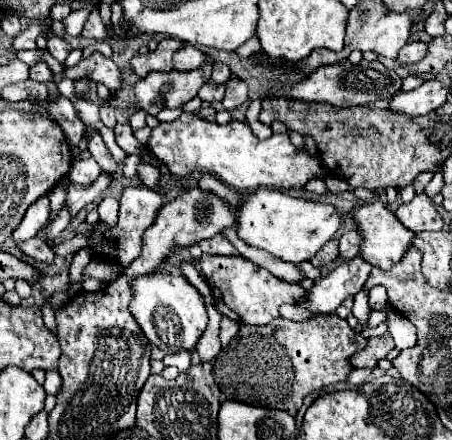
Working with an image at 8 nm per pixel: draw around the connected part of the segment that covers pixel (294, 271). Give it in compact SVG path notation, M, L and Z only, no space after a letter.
M235 227L223 229L221 235L225 235L245 259L253 261L255 265L265 267L267 271L271 271L271 273L277 275L279 279L283 279L283 281L287 281L287 283L297 283L299 279L303 279L303 275L299 273L297 265L285 263L285 261L281 261L279 257L273 257L271 253L265 253L265 251L261 251L261 249L253 249L253 245L243 245L243 241L239 241L239 237L237 237Z

